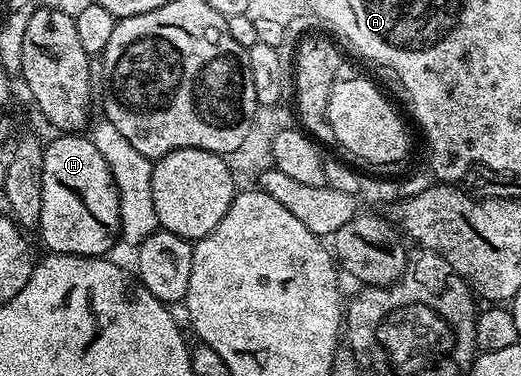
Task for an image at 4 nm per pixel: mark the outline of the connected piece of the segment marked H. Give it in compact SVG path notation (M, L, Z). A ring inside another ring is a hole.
M64 132L44 146L42 160L42 208L40 238L53 254L79 254L82 258L104 256L120 232L120 197L102 152L91 137Z

